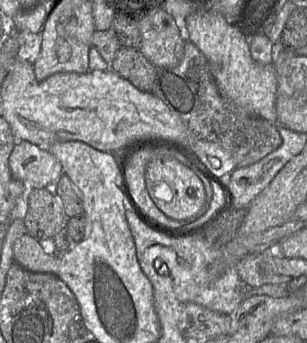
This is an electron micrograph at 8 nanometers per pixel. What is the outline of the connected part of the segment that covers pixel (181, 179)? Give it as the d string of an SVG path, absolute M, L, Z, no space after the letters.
M175 158L151 160L145 169L145 186L153 202L166 216L184 222L192 222L208 210L213 192L213 184L207 178L201 181Z

